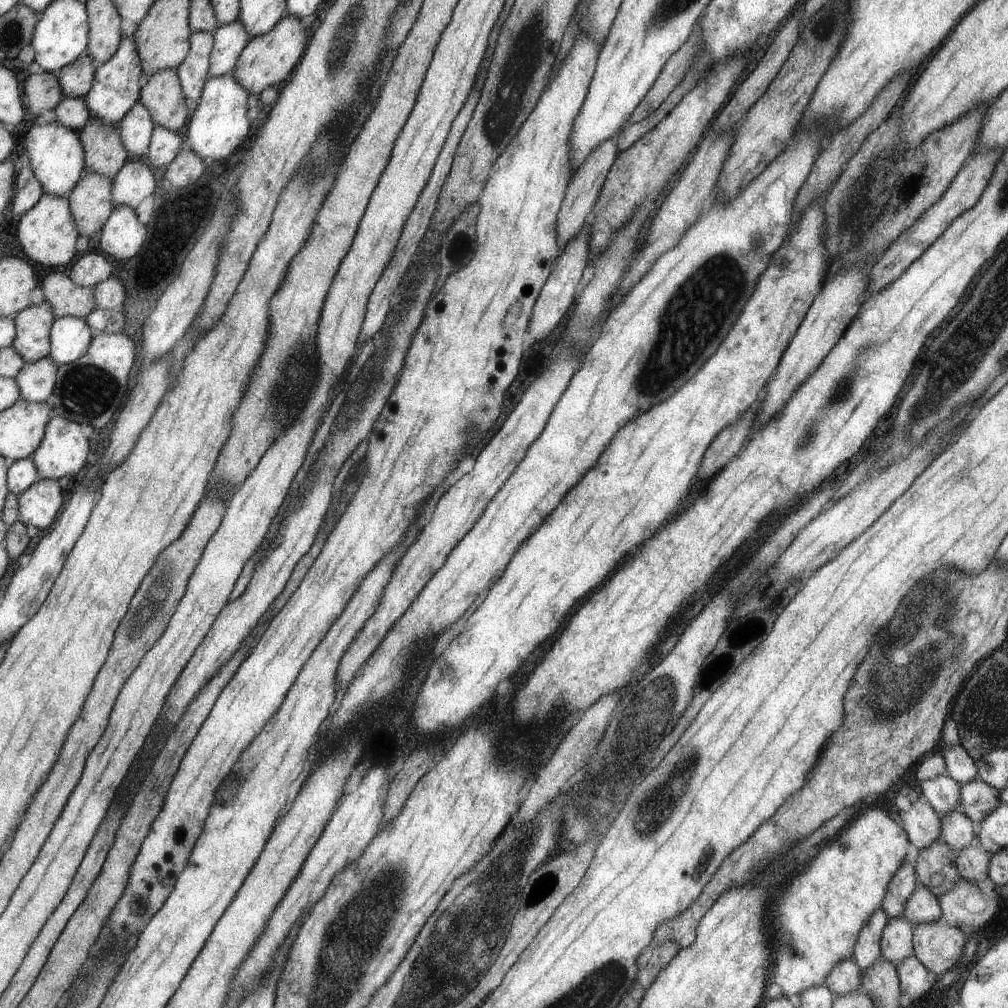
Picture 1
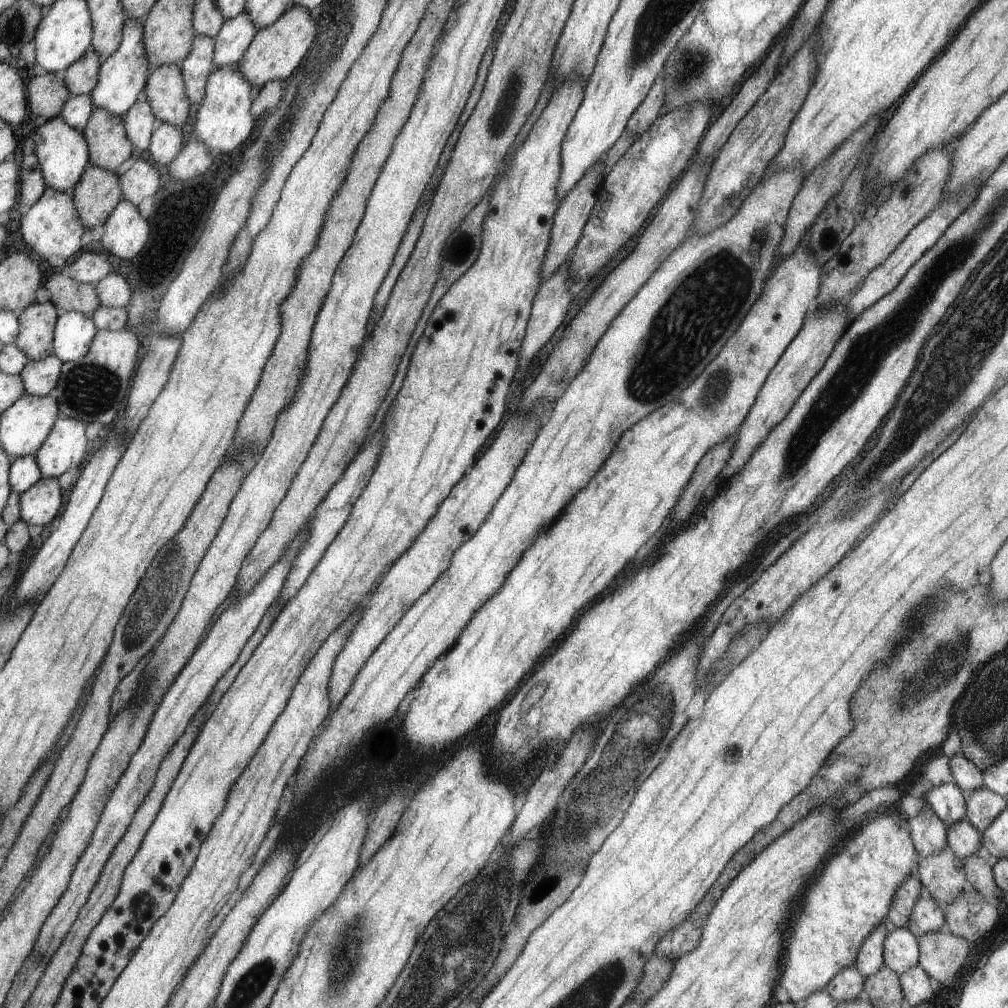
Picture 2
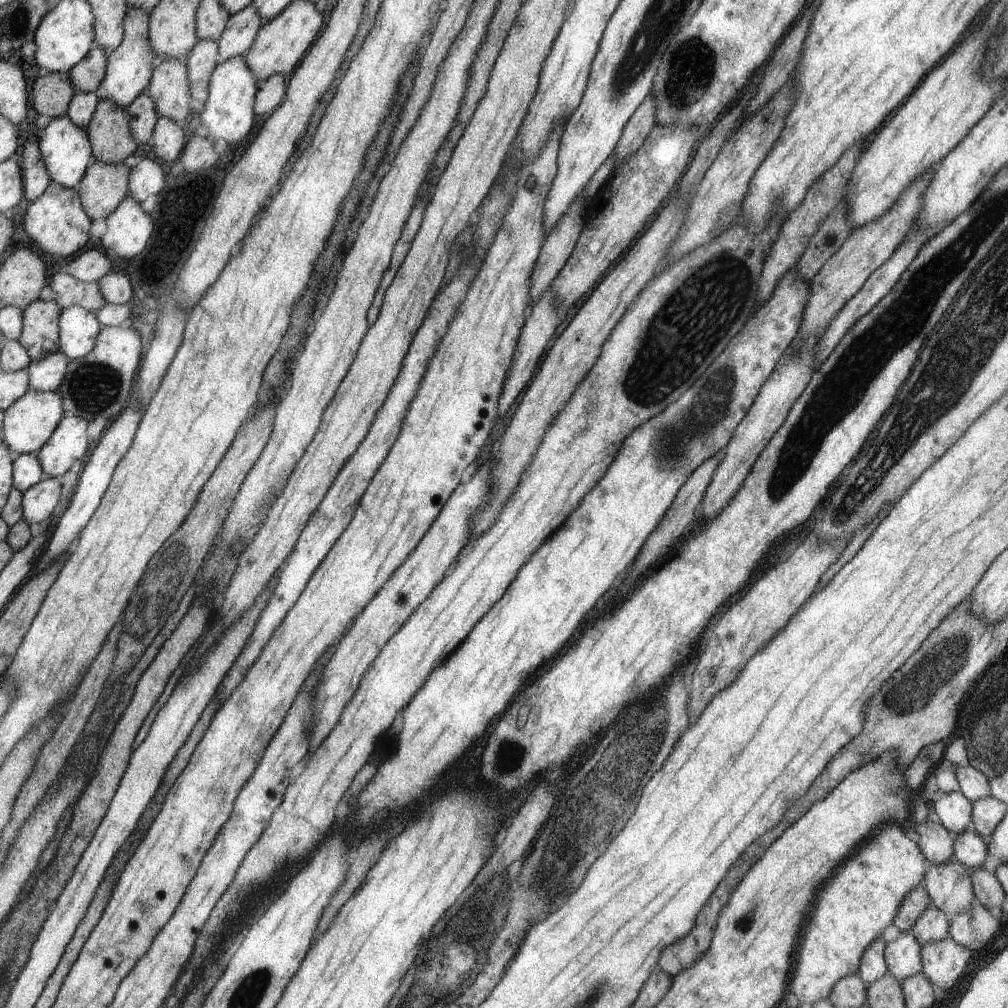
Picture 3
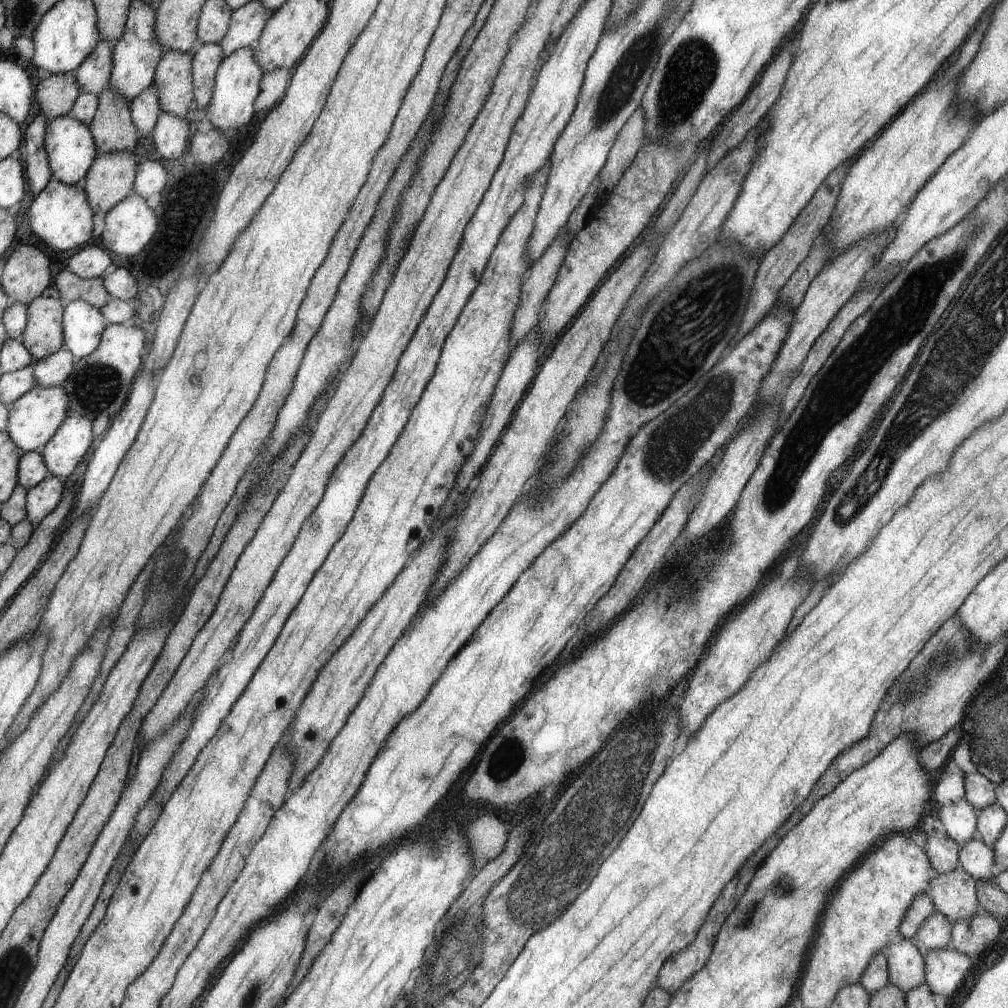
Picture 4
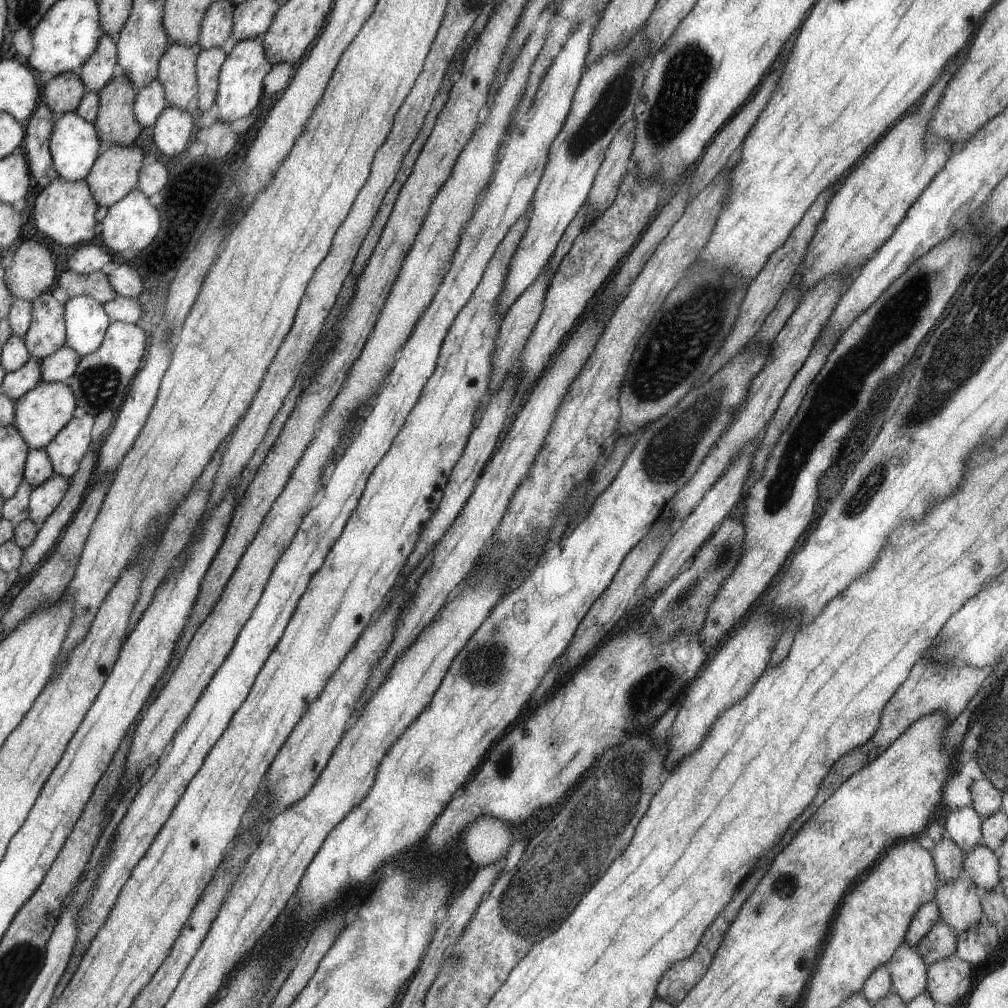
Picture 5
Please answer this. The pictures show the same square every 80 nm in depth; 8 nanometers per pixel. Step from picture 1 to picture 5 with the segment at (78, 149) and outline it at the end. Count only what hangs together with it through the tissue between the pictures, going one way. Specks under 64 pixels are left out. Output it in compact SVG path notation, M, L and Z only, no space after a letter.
M77 111L67 112L56 119L50 137L49 149L54 168L64 180L74 182L85 179L92 170L102 148L97 125L84 120Z

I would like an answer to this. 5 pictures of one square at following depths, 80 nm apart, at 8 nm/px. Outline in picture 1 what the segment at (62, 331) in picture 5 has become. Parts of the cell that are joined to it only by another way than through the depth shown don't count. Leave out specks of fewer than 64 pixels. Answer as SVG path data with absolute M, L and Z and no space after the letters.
M48 301L40 305L30 305L14 318L17 334L13 348L26 361L31 363L49 356L52 350L52 326L56 322L53 305Z

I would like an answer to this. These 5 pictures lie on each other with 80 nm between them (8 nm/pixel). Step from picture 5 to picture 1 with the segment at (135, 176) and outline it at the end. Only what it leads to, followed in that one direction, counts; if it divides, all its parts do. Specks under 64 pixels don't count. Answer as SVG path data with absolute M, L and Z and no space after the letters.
M85 170L68 200L77 228L84 236L98 239L98 232L108 222L116 206L113 199L113 181L103 174Z

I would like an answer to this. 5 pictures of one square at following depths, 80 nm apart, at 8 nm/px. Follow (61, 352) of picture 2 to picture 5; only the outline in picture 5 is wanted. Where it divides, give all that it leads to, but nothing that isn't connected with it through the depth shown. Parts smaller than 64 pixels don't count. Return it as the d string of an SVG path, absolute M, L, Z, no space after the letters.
M80 295L68 299L65 303L65 327L68 329L65 346L73 348L81 357L97 351L112 322L105 305L94 297Z

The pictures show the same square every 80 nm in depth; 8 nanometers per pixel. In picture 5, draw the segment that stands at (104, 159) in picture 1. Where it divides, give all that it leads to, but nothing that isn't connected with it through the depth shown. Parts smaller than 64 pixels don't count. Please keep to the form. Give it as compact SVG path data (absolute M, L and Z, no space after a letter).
M117 73L97 93L100 106L94 124L103 147L110 143L131 145L143 127L134 112L137 89L133 82L126 75Z

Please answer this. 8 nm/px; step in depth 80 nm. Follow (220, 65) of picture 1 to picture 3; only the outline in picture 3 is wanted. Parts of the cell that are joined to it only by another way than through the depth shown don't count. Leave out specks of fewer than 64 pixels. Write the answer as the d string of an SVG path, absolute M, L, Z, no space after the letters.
M253 2L241 11L231 14L226 30L217 40L217 44L220 46L220 62L233 56L244 55L252 46L260 27L264 23L265 21L259 17Z

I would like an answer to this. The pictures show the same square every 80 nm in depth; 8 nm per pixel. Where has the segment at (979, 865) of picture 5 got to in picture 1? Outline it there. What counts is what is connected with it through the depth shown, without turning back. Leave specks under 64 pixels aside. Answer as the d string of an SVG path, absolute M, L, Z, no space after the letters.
M958 810L949 813L941 818L940 841L944 841L954 851L959 853L963 848L973 844L976 838L974 824L967 816Z

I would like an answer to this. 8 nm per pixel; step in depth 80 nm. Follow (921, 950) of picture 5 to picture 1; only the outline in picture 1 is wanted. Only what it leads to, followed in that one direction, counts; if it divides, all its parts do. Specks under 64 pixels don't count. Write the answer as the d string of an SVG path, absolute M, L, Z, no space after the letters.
M917 880L912 896L906 901L903 916L913 926L939 921L941 906L939 900Z

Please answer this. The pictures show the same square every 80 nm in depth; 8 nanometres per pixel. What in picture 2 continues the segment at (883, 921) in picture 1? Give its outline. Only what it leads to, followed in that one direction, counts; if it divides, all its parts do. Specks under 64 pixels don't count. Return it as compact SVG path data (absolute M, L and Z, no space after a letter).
M879 924L859 948L854 967L864 978L875 975L885 965L883 944L886 937L885 924Z

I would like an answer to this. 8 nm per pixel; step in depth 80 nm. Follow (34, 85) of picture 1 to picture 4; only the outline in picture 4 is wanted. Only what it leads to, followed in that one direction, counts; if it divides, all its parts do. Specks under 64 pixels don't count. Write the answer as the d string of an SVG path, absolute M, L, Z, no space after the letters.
M75 72L54 73L48 79L42 79L37 88L40 110L48 118L68 115L73 110L82 88Z

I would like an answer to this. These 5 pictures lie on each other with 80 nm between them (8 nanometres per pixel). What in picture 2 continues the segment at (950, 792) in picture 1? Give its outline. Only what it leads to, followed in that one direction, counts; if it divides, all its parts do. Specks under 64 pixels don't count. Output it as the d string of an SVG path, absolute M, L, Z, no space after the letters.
M955 783L934 787L927 792L924 801L947 827L966 820L967 796Z

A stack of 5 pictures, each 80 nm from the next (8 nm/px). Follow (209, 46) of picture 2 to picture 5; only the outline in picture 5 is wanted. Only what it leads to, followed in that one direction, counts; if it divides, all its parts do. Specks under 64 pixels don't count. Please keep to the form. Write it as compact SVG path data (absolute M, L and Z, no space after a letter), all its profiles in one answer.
M212 47L203 49L197 58L197 77L201 83L200 110L208 112L217 104L218 87L220 86L220 72L227 59L227 49Z

